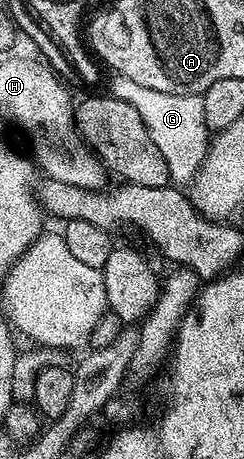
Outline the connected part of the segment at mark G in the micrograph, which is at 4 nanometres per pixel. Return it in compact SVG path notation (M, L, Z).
M114 75L111 80L109 94L120 101L128 101L128 105L132 105L136 113L140 113L152 141L156 141L156 149L164 153L164 161L168 161L171 184L193 183L212 138L204 121L204 101L201 95L159 93L157 89L144 89L144 85L136 85L136 81L123 75Z

